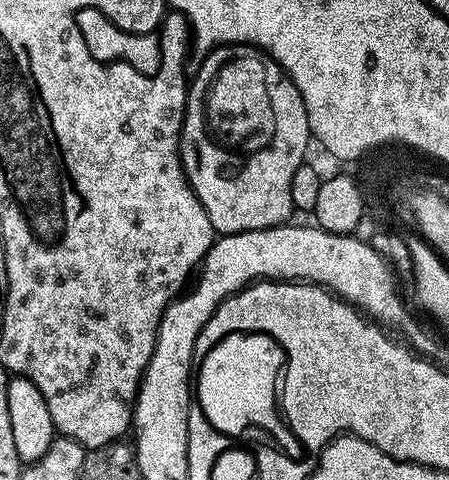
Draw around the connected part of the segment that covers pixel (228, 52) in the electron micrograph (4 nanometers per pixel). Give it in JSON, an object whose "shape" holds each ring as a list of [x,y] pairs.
{"shape":[[[221,44],[219,48],[213,48],[208,53],[206,60],[209,65],[211,63],[224,65],[217,70],[216,77],[213,78],[209,88],[207,67],[204,66],[195,69],[196,77],[191,77],[188,86],[188,101],[184,107],[184,125],[180,131],[180,161],[184,167],[188,184],[194,190],[198,202],[202,202],[202,206],[212,223],[212,229],[220,236],[229,236],[250,230],[266,230],[279,224],[289,223],[294,211],[290,194],[291,179],[300,164],[305,163],[307,156],[304,155],[308,152],[308,144],[310,145],[306,106],[302,102],[302,94],[298,90],[298,86],[294,86],[291,78],[281,70],[278,61],[272,59],[267,52],[259,48],[252,48],[248,44]]]}

